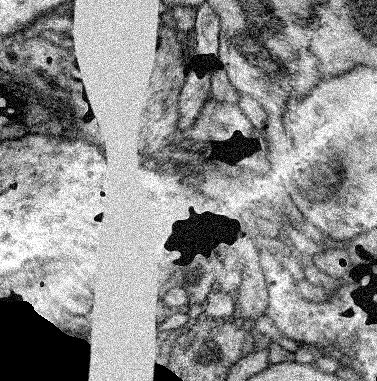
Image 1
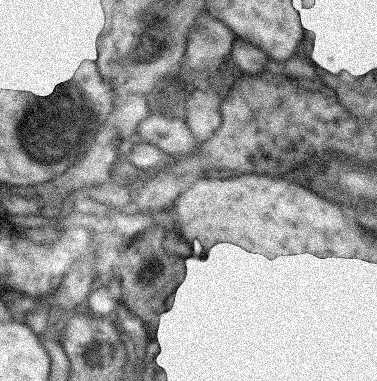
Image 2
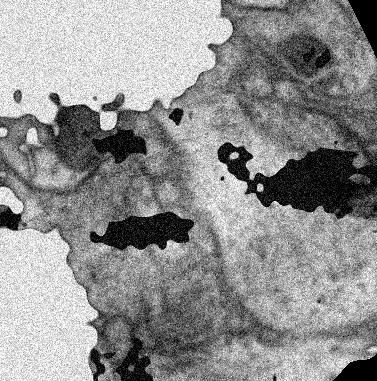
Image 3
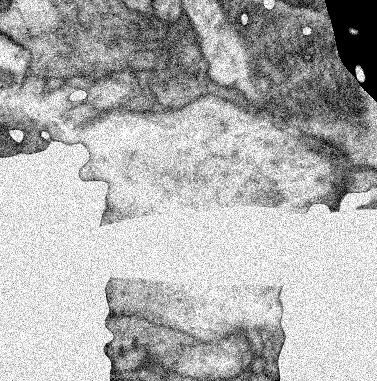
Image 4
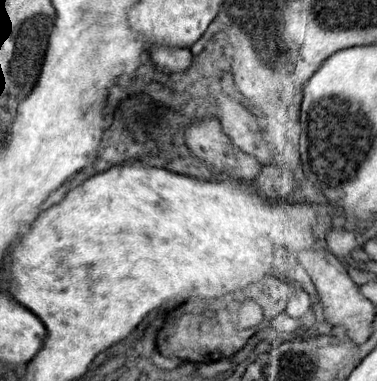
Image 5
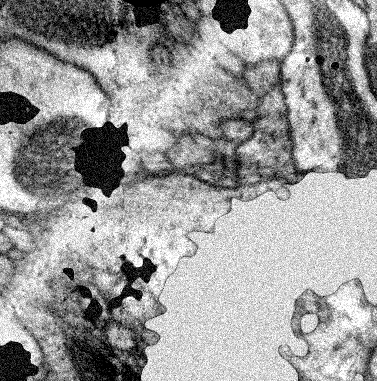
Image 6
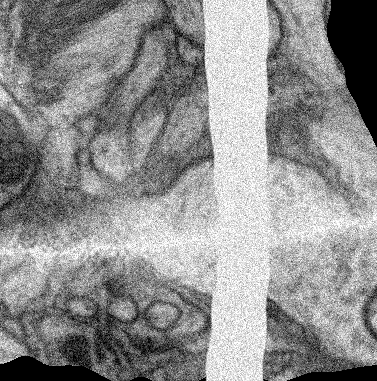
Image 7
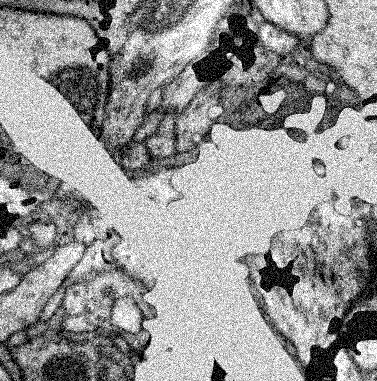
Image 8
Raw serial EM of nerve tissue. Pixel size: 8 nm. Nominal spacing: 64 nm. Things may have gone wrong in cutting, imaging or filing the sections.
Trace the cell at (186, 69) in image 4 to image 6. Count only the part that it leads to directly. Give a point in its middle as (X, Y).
(263, 157)

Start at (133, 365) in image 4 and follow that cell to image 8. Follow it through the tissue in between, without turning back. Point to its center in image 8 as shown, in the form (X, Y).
(87, 322)

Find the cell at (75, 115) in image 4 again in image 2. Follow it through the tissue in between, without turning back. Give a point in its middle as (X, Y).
(172, 137)

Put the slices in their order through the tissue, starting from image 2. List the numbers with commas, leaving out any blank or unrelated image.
2, 1, 7, 8, 5, 3, 6, 4

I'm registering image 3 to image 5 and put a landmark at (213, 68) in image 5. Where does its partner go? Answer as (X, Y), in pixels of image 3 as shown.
(107, 290)

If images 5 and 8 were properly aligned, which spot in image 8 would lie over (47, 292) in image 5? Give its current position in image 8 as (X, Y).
(332, 281)

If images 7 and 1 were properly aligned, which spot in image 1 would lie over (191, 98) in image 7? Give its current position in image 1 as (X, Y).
(170, 65)

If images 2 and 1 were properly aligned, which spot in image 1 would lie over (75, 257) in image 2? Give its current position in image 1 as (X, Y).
(263, 285)

